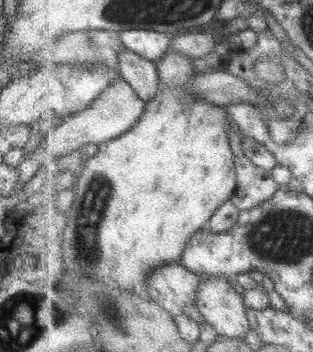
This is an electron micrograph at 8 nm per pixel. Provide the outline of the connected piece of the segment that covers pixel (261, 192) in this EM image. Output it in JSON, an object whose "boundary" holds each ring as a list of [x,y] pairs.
{"boundary":[[[242,147],[237,148],[236,163],[239,186],[232,200],[242,212],[257,209],[263,202],[274,198],[283,187],[277,182],[272,170],[257,166],[242,152]]]}

